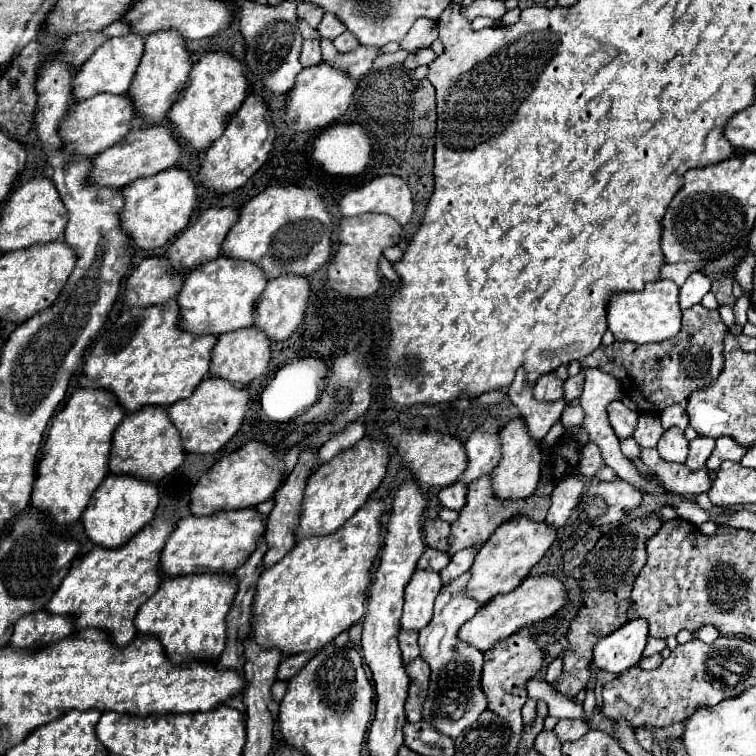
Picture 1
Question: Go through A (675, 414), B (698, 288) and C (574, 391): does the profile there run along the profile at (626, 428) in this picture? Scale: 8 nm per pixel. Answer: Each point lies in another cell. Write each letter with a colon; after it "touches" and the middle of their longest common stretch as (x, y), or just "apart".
A: apart
B: apart
C: apart

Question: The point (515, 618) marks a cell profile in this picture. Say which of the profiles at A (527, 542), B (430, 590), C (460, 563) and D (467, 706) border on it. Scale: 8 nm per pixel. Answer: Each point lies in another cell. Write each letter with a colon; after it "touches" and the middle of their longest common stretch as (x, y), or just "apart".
A: touches (504, 593)
B: apart
C: apart
D: touches (467, 640)

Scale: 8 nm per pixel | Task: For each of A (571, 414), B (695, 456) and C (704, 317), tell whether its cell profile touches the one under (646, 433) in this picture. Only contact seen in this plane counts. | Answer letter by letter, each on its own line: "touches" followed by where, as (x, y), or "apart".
A: apart
B: apart
C: touches (649, 413)

